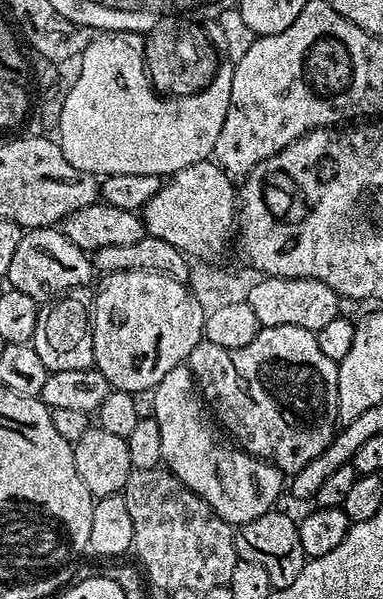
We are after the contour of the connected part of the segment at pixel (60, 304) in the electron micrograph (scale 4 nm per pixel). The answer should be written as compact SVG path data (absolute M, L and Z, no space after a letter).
M81 288L69 290L67 294L41 305L38 312L38 324L34 328L34 336L30 345L38 352L42 364L46 364L49 372L54 370L91 370L94 366L94 340L92 339L92 311L90 309L94 301L91 289Z

